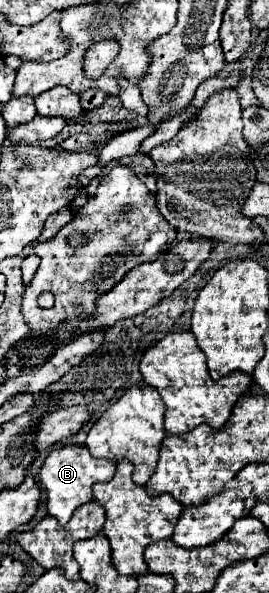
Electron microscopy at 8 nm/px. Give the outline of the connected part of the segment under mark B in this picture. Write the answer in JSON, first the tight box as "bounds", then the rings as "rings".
{"bounds":[39,446,115,524],"rings":[[[65,446],[59,450],[51,450],[51,454],[45,458],[43,468],[39,472],[39,482],[47,490],[47,510],[51,516],[55,516],[61,524],[69,522],[73,512],[93,500],[91,486],[95,482],[109,482],[115,474],[115,462],[93,458],[87,450],[87,446]]]}

